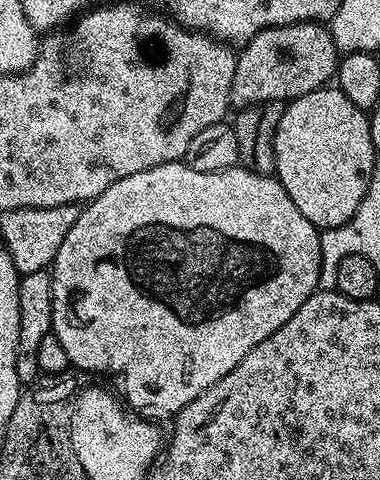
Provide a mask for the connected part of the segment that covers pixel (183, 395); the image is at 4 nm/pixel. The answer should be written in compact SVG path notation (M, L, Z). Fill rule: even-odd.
M183 160L159 164L155 168L147 168L147 172L135 172L135 176L123 176L123 180L115 180L115 184L111 184L111 188L104 190L98 198L94 198L78 213L71 232L67 232L67 240L63 240L63 244L59 244L59 252L51 267L53 279L52 333L59 336L63 349L67 351L70 367L76 368L78 366L79 369L90 370L93 374L114 374L121 381L121 390L125 393L126 398L124 401L134 411L148 412L150 415L169 414L169 416L176 416L182 408L191 404L191 400L195 400L203 392L207 392L207 388L211 388L211 384L223 380L223 376L227 376L227 372L231 372L231 368L235 368L235 364L239 364L239 360L243 360L243 356L247 356L247 352L251 352L251 348L255 348L255 344L267 340L267 336L271 336L271 332L275 332L280 326L287 324L287 320L291 320L291 316L295 316L295 312L299 312L299 304L303 304L303 300L307 300L318 289L319 283L317 281L320 280L321 273L323 273L321 235L317 226L311 224L311 220L307 220L307 216L303 216L303 212L299 212L299 208L295 208L295 200L291 200L291 196L287 196L283 184L278 182L276 177L268 174L256 174L240 164L227 168L223 172L195 172L195 168L191 168Z

